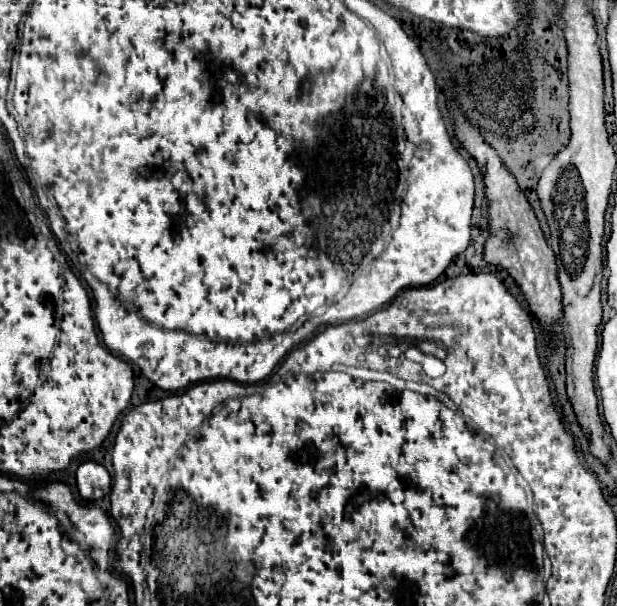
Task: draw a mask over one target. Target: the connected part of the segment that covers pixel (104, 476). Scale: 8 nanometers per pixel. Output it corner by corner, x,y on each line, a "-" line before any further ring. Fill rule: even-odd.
84,462
78,472
78,492
84,500
100,500
104,498
112,488
112,476
108,470
96,462

